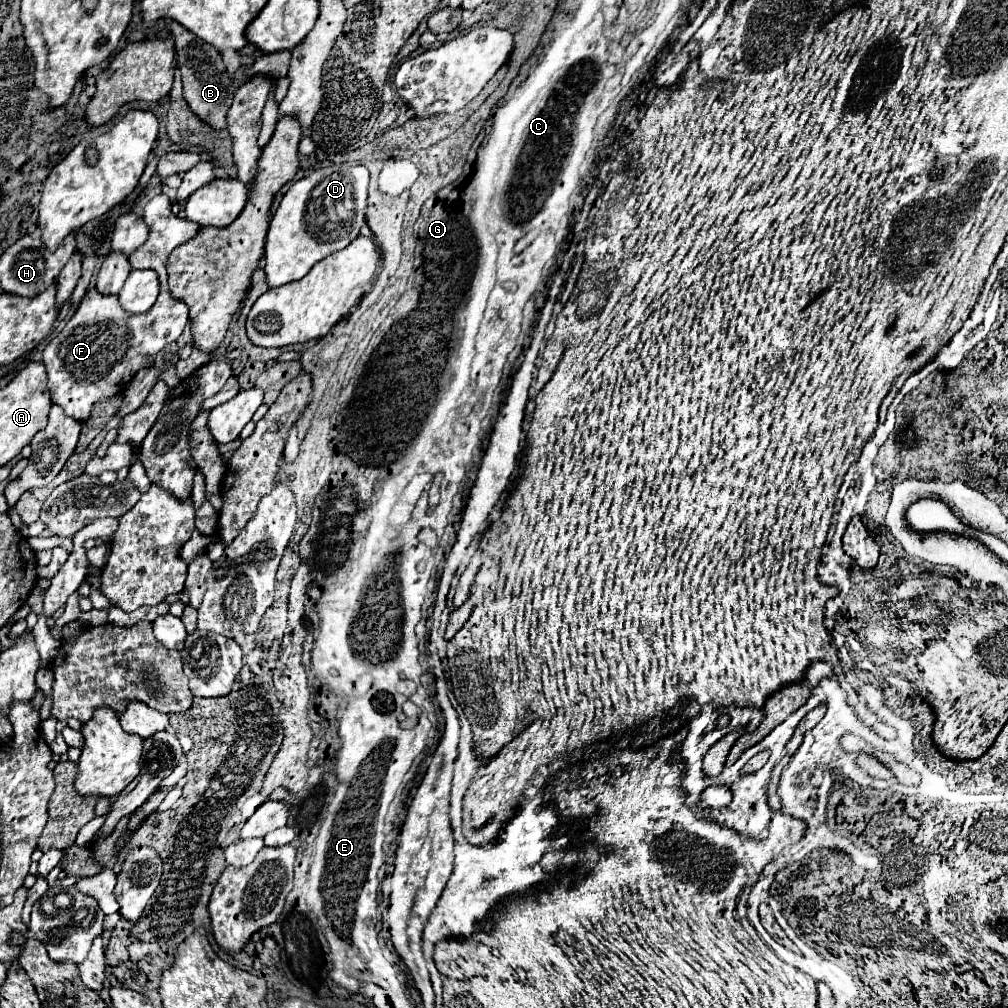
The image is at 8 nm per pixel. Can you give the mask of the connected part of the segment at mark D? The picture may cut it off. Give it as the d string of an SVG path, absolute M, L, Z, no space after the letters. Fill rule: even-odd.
M331 164L325 168L319 168L311 172L309 176L297 180L287 194L281 198L277 212L273 214L267 230L265 240L265 254L263 254L263 272L267 278L267 284L271 288L289 284L293 280L301 280L313 264L323 260L325 256L343 250L353 238L359 236L359 228L365 224L365 206L367 206L367 182L369 172L365 166L339 166Z

